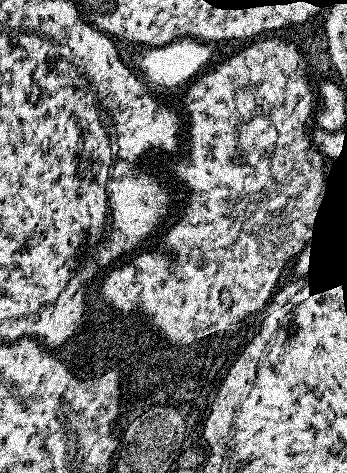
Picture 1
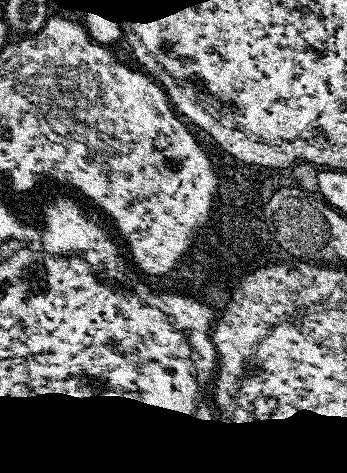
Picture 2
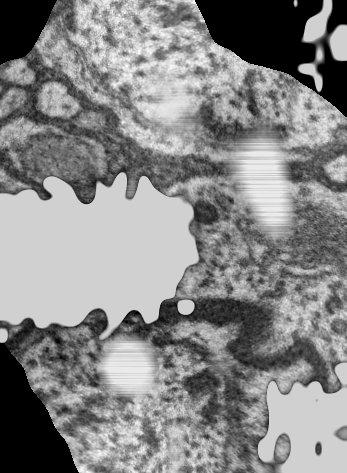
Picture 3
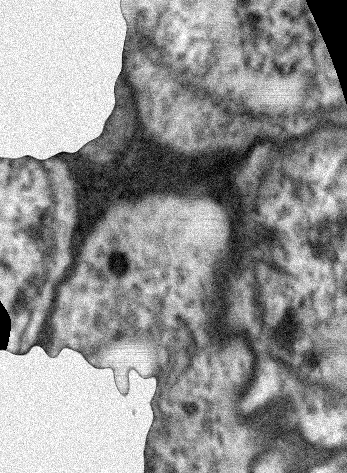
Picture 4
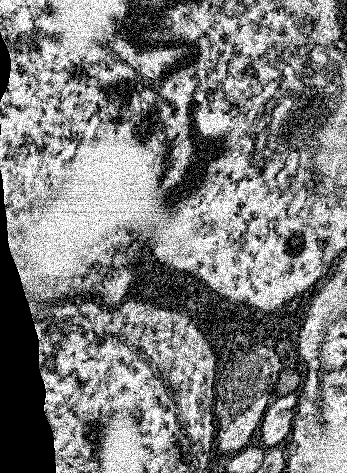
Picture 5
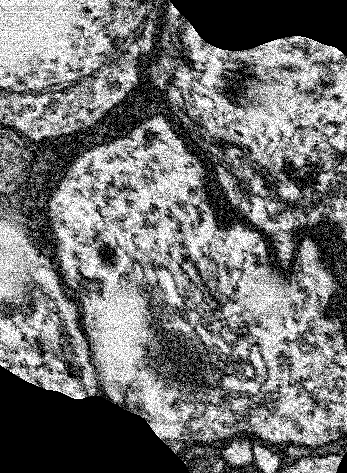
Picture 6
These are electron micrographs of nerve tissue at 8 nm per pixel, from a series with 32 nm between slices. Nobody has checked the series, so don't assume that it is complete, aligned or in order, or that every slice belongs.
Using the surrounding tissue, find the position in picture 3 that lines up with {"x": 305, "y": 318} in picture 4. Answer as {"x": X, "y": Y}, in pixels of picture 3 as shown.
{"x": 182, "y": 397}

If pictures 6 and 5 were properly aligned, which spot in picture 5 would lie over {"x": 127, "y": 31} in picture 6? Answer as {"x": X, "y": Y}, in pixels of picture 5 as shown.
{"x": 90, "y": 331}

